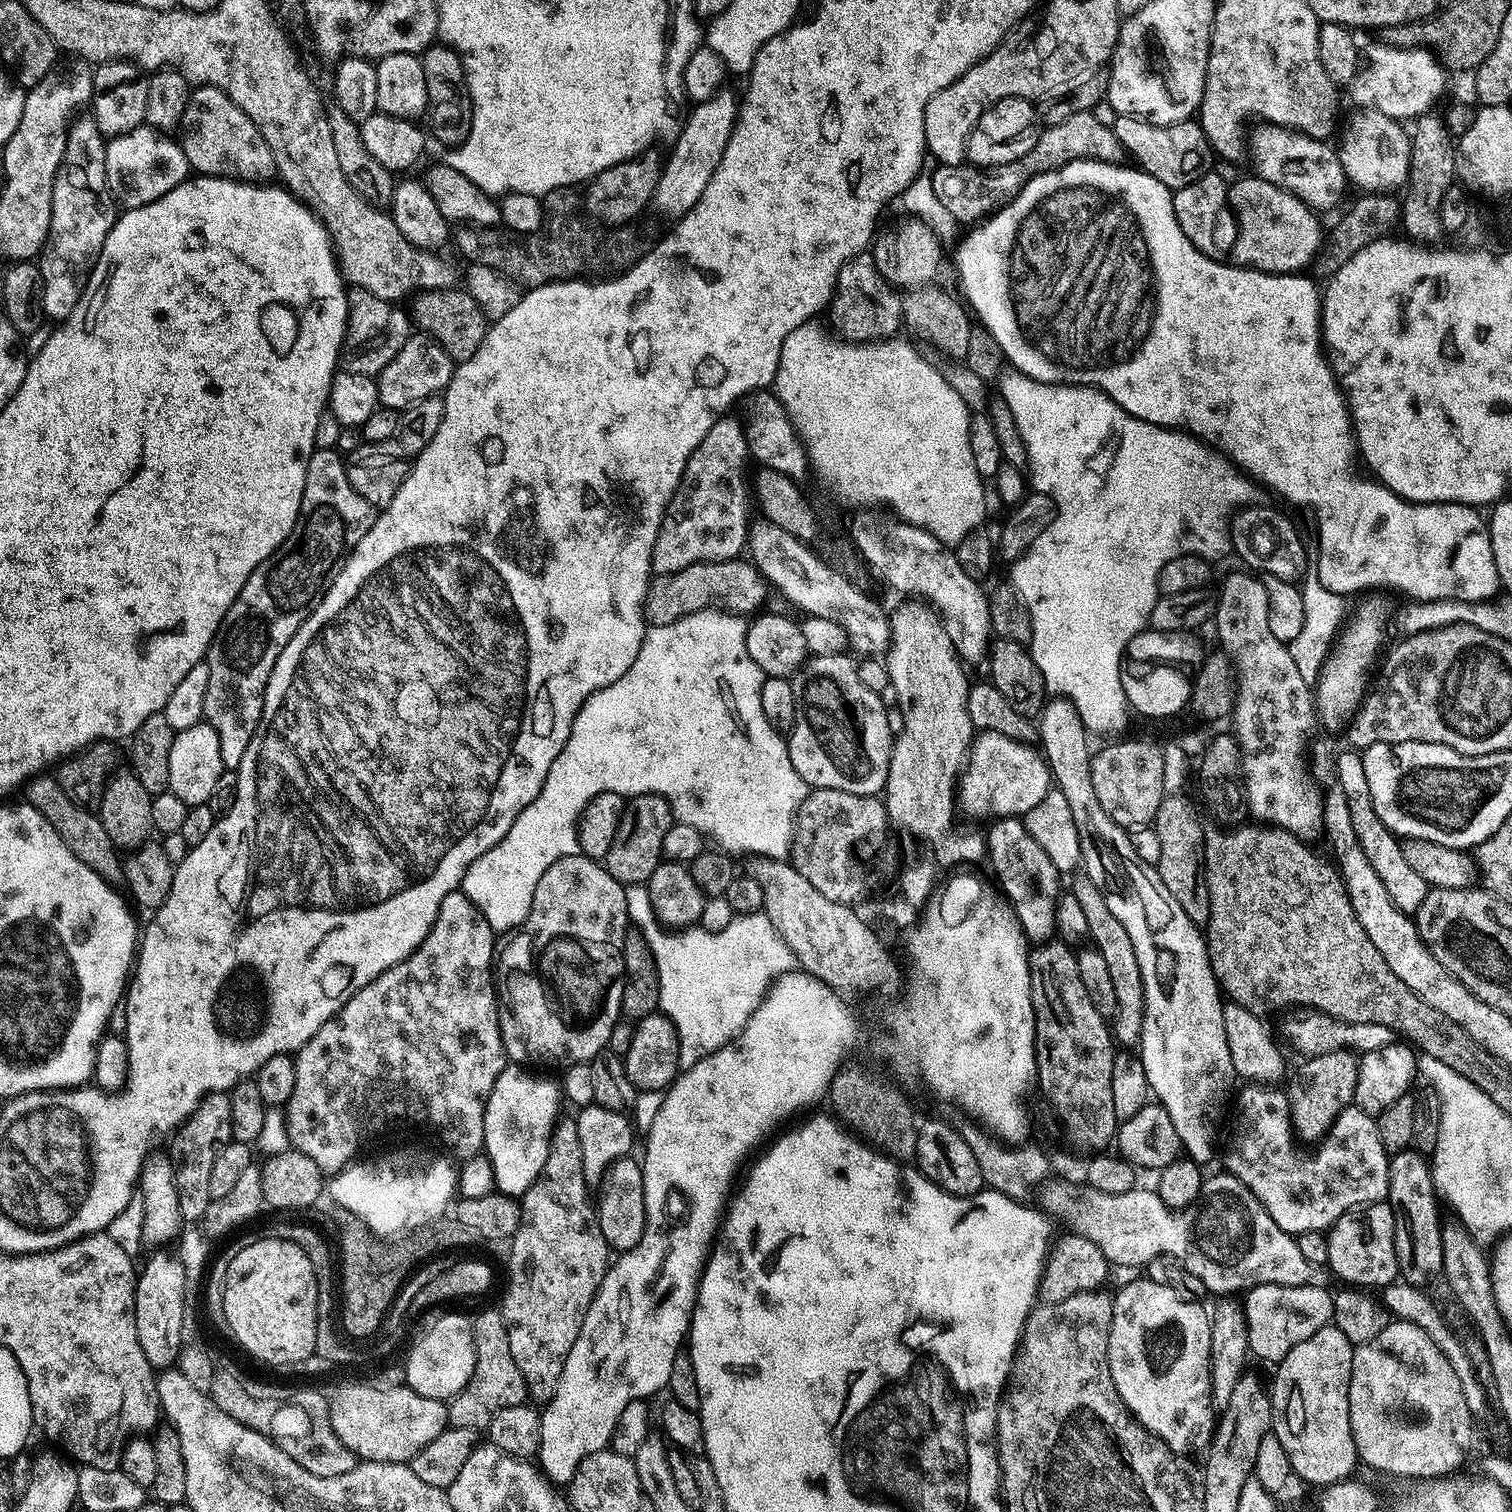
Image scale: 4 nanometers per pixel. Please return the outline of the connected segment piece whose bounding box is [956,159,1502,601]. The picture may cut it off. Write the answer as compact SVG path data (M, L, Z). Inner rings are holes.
M1083 159L1070 161L1069 164L1061 166L1058 169L1052 169L1046 173L1040 173L1037 176L1029 178L1023 189L1018 193L1008 204L1003 205L999 210L993 212L979 226L973 227L972 232L965 238L960 246L960 250L956 254L956 264L960 267L960 288L964 291L963 299L966 301L967 307L980 318L979 323L994 336L1000 351L1003 352L1003 359L1015 371L1026 374L1039 381L1040 384L1087 384L1093 388L1099 388L1100 391L1106 393L1114 402L1118 402L1118 406L1122 406L1134 418L1142 418L1151 424L1159 424L1161 428L1178 428L1187 430L1196 437L1197 440L1202 440L1206 444L1211 444L1218 452L1223 452L1236 466L1245 470L1255 481L1262 480L1269 484L1280 495L1285 496L1294 504L1310 504L1316 511L1316 528L1320 531L1320 557L1315 557L1314 560L1314 575L1320 579L1322 586L1328 584L1326 590L1331 592L1339 592L1341 594L1349 594L1348 592L1358 592L1362 588L1370 586L1380 586L1386 584L1394 588L1401 588L1405 592L1406 597L1413 601L1424 600L1442 600L1455 599L1466 601L1491 601L1493 597L1501 591L1502 585L1500 582L1498 570L1495 568L1494 547L1491 545L1491 534L1489 532L1489 521L1483 516L1480 517L1475 507L1467 504L1418 504L1415 502L1404 501L1403 498L1396 495L1395 492L1385 488L1383 484L1375 479L1363 480L1360 476L1355 476L1352 473L1352 452L1354 456L1354 429L1352 427L1352 418L1348 411L1348 405L1345 401L1343 392L1340 391L1340 386L1336 376L1326 359L1325 353L1322 351L1322 325L1320 323L1320 305L1322 303L1321 293L1318 291L1318 284L1315 279L1307 280L1304 274L1277 274L1275 272L1257 272L1254 268L1246 268L1237 266L1232 262L1221 262L1212 260L1206 254L1202 254L1190 242L1190 238L1186 238L1186 234L1182 234L1182 226L1178 226L1178 218L1174 214L1174 202L1172 201L1173 189L1167 188L1162 182L1158 182L1158 178L1154 178L1150 174L1141 172L1139 167L1131 166L1132 168L1123 168L1123 163L1108 163L1106 161Z

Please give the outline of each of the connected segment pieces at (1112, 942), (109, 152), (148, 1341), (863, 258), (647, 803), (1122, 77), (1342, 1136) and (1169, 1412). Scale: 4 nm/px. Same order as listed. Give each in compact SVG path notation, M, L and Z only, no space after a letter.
M1076 874L1071 877L1070 892L1081 903L1088 923L1087 935L1092 935L1095 951L1106 958L1106 966L1110 970L1110 982L1114 982L1114 998L1116 999L1116 1014L1110 1024L1110 1031L1115 1043L1120 1046L1139 1045L1140 1031L1144 1021L1144 987L1142 974L1138 970L1138 958L1134 958L1134 945L1130 942L1130 934L1126 934L1122 922L1110 914L1110 906L1106 906L1106 898L1100 895L1100 888L1094 886L1090 877Z
M141 126L121 136L113 136L105 143L106 182L117 205L125 209L146 206L189 179L190 169L184 149L168 136L171 135L161 129Z
M167 1251L152 1254L144 1264L144 1272L142 1268L136 1277L134 1314L138 1342L142 1346L142 1354L146 1354L146 1362L150 1362L154 1370L168 1370L177 1363L183 1314L183 1268L175 1255L167 1256L164 1252Z
M862 251L854 258L847 260L842 266L842 270L835 273L834 283L836 293L832 295L830 313L832 312L832 320L836 323L835 331L841 337L853 342L876 342L881 338L895 337L892 335L902 328L901 293L879 273L871 251Z
M654 794L633 796L624 805L622 822L614 833L614 842L603 858L608 873L625 886L632 884L647 885L650 874L662 863L662 842L666 839L666 830L673 824L672 811L666 798Z
M1148 52L1112 53L1106 98L1117 116L1133 116L1158 126L1193 119L1200 107L1198 98L1162 98L1162 54Z
M1249 1083L1234 1096L1234 1102L1240 1108L1264 1108L1264 1112L1272 1112L1272 1116L1260 1116L1260 1128L1256 1128L1256 1116L1248 1116L1248 1124L1240 1124L1240 1132L1236 1136L1227 1133L1226 1144L1228 1149L1224 1152L1224 1164L1227 1175L1237 1176L1262 1202L1262 1206L1278 1222L1282 1230L1293 1234L1302 1232L1324 1232L1331 1228L1333 1222L1342 1218L1342 1214L1351 1208L1359 1208L1356 1200L1361 1205L1374 1204L1372 1196L1379 1196L1381 1201L1387 1201L1388 1191L1384 1188L1384 1166L1389 1162L1390 1153L1380 1150L1382 1138L1378 1138L1376 1117L1368 1116L1362 1109L1355 1106L1344 1107L1333 1122L1327 1136L1321 1140L1313 1156L1303 1160L1296 1153L1297 1145L1294 1143L1291 1118L1284 1120L1284 1103L1287 1098L1280 1100L1280 1090L1272 1086L1258 1083Z
M1147 1278L1130 1281L1120 1293L1115 1293L1112 1302L1108 1369L1120 1400L1148 1432L1166 1442L1172 1452L1181 1454L1207 1449L1218 1419L1212 1403L1212 1317L1204 1306L1194 1300L1180 1300L1174 1290Z

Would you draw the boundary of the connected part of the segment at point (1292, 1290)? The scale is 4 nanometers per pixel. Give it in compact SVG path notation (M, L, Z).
M1319 1283L1298 1284L1255 1284L1247 1289L1243 1297L1244 1317L1248 1322L1248 1350L1253 1357L1269 1360L1272 1366L1279 1364L1298 1342L1306 1342L1310 1334L1322 1330L1332 1320L1331 1291L1319 1288Z

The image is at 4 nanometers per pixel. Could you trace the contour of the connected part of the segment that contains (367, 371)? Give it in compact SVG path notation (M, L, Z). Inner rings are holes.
M361 288L348 292L348 324L340 347L339 367L350 374L376 378L404 346L410 335L410 316L407 311L395 312L389 301L378 298Z

